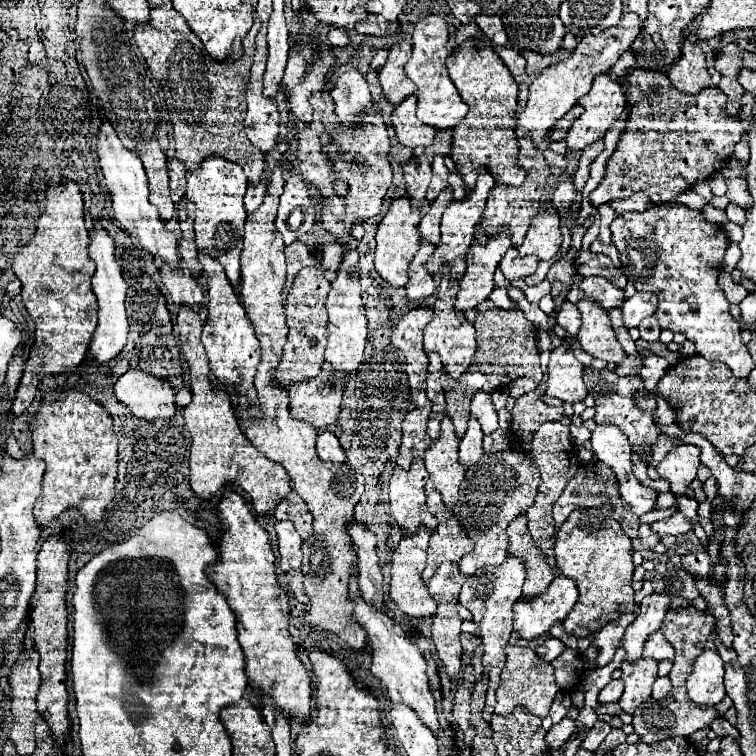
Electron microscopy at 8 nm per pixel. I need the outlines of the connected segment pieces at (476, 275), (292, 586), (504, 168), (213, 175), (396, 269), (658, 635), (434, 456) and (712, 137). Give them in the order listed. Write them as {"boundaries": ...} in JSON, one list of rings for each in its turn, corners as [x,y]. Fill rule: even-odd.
{"boundaries":[[[[503,228],[497,236],[489,238],[487,244],[475,242],[467,254],[467,272],[461,278],[461,288],[455,298],[455,308],[459,312],[467,312],[475,308],[475,304],[487,300],[493,290],[493,274],[499,266],[503,254],[513,246],[511,232]]],[[[287,572],[287,582],[289,582],[289,590],[295,594],[295,598],[303,604],[307,604],[307,594],[303,588],[303,574],[301,572]]],[[[467,40],[455,52],[449,54],[447,70],[463,102],[469,106],[467,116],[453,128],[451,146],[451,158],[457,164],[465,188],[471,190],[475,186],[481,168],[489,168],[495,182],[521,186],[521,182],[525,180],[525,170],[517,164],[519,148],[515,136],[515,106],[519,88],[509,68],[493,52],[493,46],[489,42]]],[[[211,156],[201,162],[195,172],[187,172],[187,198],[195,204],[195,234],[199,250],[207,250],[215,260],[225,266],[227,278],[233,286],[239,284],[239,254],[243,250],[243,224],[247,212],[243,208],[243,196],[247,180],[239,164],[231,164],[221,156]]],[[[403,196],[403,198],[395,198],[391,202],[389,212],[385,214],[385,218],[377,226],[377,236],[375,236],[375,240],[377,240],[375,270],[379,272],[379,276],[383,280],[387,280],[395,288],[401,288],[401,286],[407,284],[407,270],[409,270],[411,258],[419,250],[419,240],[421,240],[419,220],[421,220],[419,210],[413,210],[411,202],[409,202],[409,196]]],[[[661,630],[655,632],[655,634],[651,634],[651,638],[647,638],[645,648],[643,648],[643,656],[655,658],[655,660],[673,660],[673,648],[665,640],[665,636],[663,636]]],[[[449,416],[441,420],[441,436],[435,440],[425,452],[425,468],[429,472],[429,480],[425,484],[425,492],[439,492],[447,508],[455,504],[459,494],[459,486],[465,478],[467,466],[459,462],[457,454],[459,438],[453,430],[453,422]]],[[[631,70],[621,86],[631,104],[631,114],[617,150],[607,162],[603,182],[589,194],[589,202],[595,208],[629,198],[639,190],[655,204],[663,204],[689,190],[695,182],[707,180],[713,172],[719,172],[733,156],[743,126],[737,118],[727,114],[727,96],[719,88],[685,94],[671,86],[665,72],[651,70]]]]}

